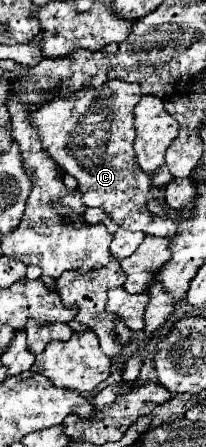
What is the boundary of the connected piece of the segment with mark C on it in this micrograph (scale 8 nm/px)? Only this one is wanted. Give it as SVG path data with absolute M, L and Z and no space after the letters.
M109 80L101 88L81 88L77 96L65 96L65 100L55 98L45 104L39 112L33 114L33 124L39 128L39 136L43 148L51 154L51 158L61 166L67 174L77 178L79 188L83 192L85 206L103 208L121 228L125 230L141 230L153 236L173 238L177 232L177 212L165 204L165 216L153 216L145 204L149 198L151 180L143 174L143 170L135 164L135 128L133 128L133 108L141 100L139 84L129 84L123 80Z

